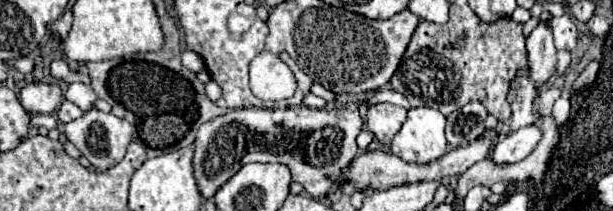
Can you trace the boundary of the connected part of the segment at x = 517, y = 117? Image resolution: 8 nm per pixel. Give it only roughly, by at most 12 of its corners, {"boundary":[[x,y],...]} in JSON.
{"boundary":[[527,67],[511,83],[509,103],[513,109],[511,131],[535,121]]}

